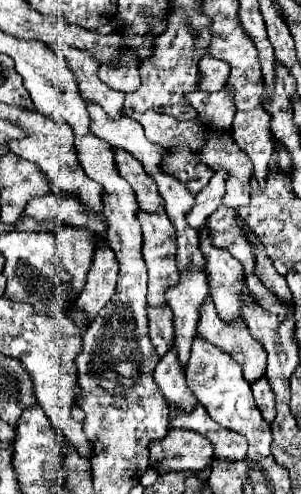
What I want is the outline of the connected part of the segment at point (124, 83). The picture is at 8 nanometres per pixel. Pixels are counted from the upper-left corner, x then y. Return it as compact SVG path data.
M123 51L125 63L119 67L99 67L99 79L107 83L111 89L127 93L139 89L139 59L135 59L135 51Z

